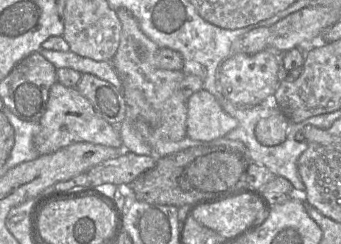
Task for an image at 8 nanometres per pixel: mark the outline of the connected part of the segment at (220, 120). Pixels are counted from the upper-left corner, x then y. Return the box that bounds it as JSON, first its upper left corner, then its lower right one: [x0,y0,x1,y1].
[187,89,238,141]

